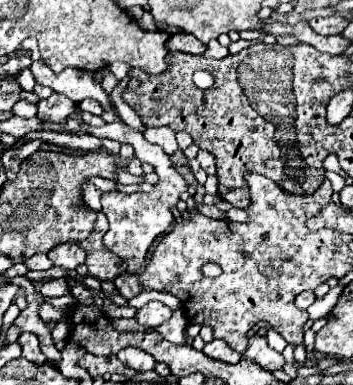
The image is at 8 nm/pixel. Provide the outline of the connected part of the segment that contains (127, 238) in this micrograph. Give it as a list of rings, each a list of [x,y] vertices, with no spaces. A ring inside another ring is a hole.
[[[116,120],[116,122],[107,123],[100,127],[86,126],[84,134],[91,134],[99,139],[108,138],[118,141],[120,144],[130,144],[134,148],[134,152],[136,152],[136,158],[140,158],[142,162],[152,162],[156,172],[158,172],[158,176],[160,176],[160,182],[154,186],[154,190],[150,194],[144,194],[144,192],[138,192],[138,194],[106,192],[106,194],[102,194],[102,212],[106,214],[109,222],[108,232],[104,236],[104,244],[114,254],[118,254],[122,260],[128,262],[128,270],[130,272],[136,272],[136,270],[140,270],[144,266],[146,252],[150,250],[152,242],[158,236],[166,234],[168,228],[172,226],[174,216],[172,216],[172,212],[168,208],[178,202],[178,198],[180,198],[180,194],[184,190],[188,190],[188,182],[174,168],[172,160],[164,154],[164,150],[160,146],[154,146],[154,144],[146,142],[146,138],[140,132],[132,130],[122,120]]]

